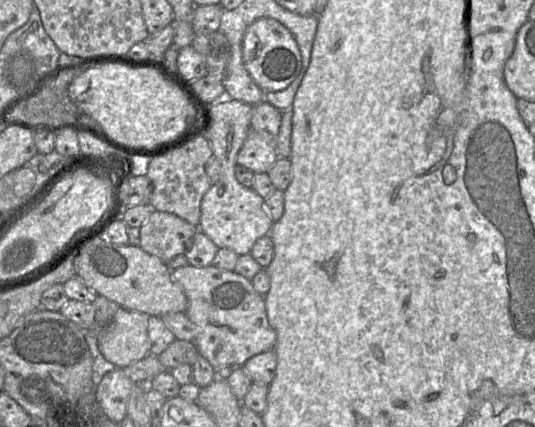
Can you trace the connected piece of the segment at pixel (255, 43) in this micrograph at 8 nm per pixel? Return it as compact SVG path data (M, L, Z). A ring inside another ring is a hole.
M263 17L251 23L242 40L243 64L257 86L265 92L285 89L301 70L301 55L290 31L279 21Z

